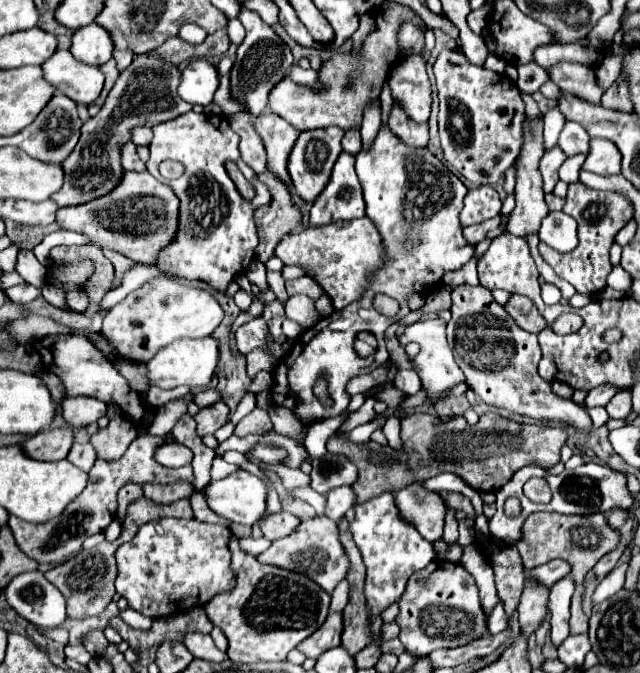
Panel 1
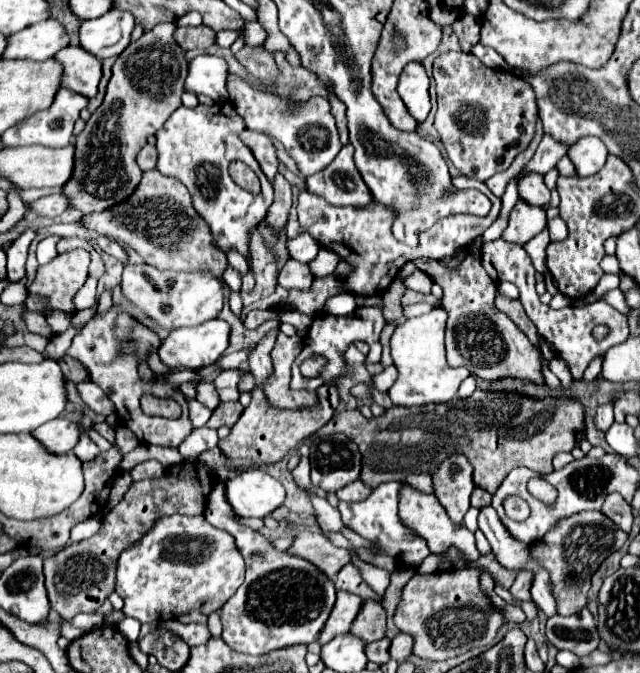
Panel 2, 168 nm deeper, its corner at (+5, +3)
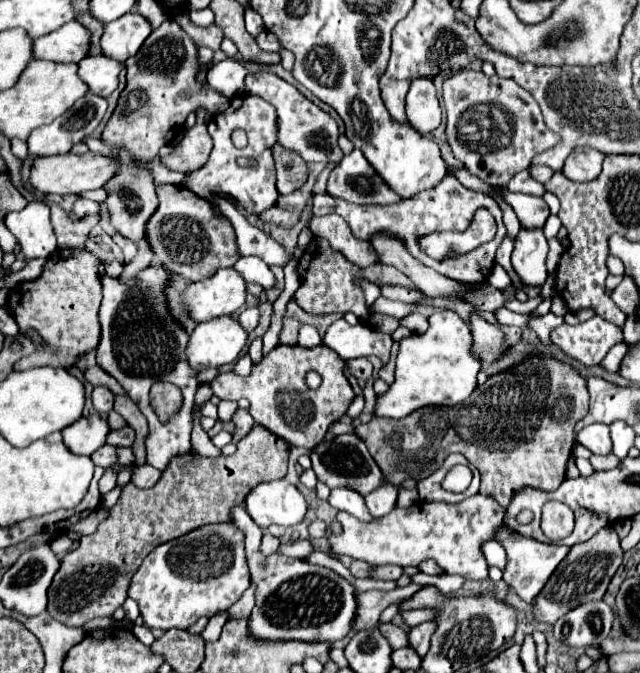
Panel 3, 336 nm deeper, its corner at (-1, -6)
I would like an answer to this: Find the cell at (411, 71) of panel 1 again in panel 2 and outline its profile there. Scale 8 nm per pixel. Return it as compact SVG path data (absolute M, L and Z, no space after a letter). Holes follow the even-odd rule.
M410 62L400 74L398 94L418 124L422 124L430 112L428 88L430 80L424 72L424 66L420 62Z

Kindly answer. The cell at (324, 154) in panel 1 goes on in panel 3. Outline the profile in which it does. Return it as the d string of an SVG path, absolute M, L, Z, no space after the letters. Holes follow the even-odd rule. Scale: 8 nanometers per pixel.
M250 73L246 75L246 93L258 95L270 105L276 107L278 113L278 143L294 153L298 153L304 161L320 161L320 163L340 163L344 157L338 147L338 125L336 121L324 113L318 105L308 101L294 85L286 83L274 73Z

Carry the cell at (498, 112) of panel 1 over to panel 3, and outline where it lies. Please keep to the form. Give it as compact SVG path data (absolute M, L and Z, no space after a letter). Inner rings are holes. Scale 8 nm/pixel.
M462 69L458 73L454 73L452 77L448 77L444 81L444 107L446 107L446 137L448 143L452 147L454 157L476 177L480 177L482 181L494 185L494 187L506 187L508 181L524 171L534 155L554 147L558 143L558 135L554 135L542 121L542 113L540 107L536 103L536 99L522 89L518 83L514 83L512 79L502 79L498 75L494 77L486 77L482 71L472 71L472 69Z

